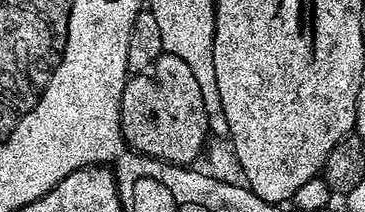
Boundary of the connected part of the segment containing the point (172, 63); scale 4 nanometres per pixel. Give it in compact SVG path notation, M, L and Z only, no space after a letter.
M170 53L163 54L165 61L155 65L157 73L152 73L153 77L139 73L141 81L135 81L130 76L128 79L133 85L126 80L120 99L121 131L129 129L133 121L145 121L145 125L149 125L149 133L201 133L201 139L207 143L211 131L209 113L203 103L199 83L183 59Z

